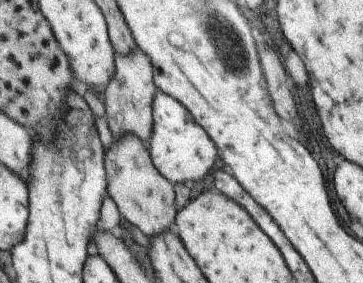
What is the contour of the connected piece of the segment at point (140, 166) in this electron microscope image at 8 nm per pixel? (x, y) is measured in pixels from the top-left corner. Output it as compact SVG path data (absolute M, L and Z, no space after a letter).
M136 134L122 136L107 150L107 177L109 195L115 201L120 216L127 219L144 235L151 238L164 236L176 224L179 210L176 205L175 185L156 168L149 145Z

